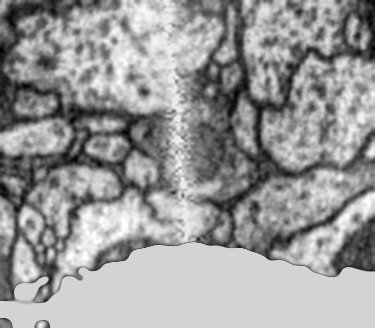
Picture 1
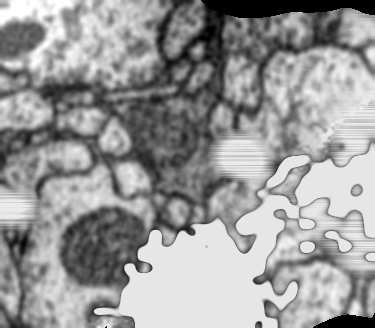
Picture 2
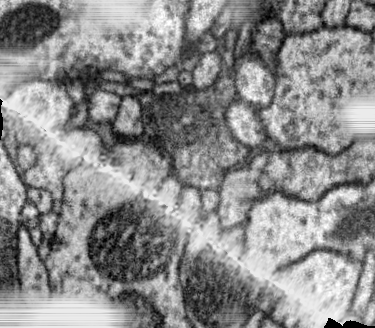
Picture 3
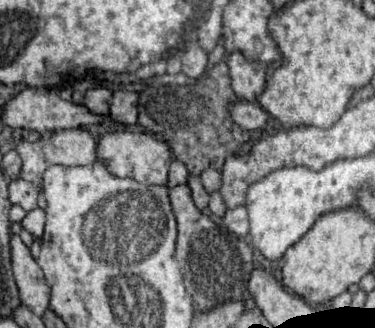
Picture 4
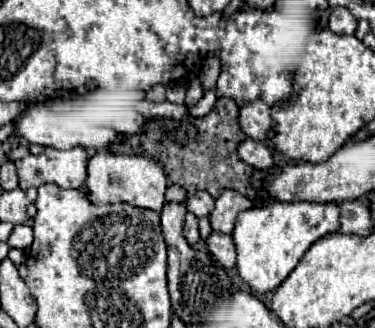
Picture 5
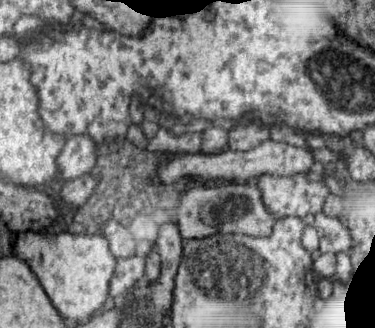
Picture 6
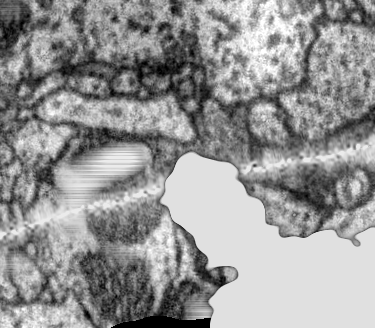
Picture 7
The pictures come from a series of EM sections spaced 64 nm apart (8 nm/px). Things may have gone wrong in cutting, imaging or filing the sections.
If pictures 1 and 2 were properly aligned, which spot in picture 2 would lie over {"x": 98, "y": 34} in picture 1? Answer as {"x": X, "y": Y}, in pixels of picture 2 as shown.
{"x": 72, "y": 7}

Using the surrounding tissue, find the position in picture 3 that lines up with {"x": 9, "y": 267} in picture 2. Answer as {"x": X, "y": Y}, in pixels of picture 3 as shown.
{"x": 37, "y": 264}

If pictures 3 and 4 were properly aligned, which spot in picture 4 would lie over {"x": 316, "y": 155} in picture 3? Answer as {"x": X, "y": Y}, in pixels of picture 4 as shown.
{"x": 312, "y": 127}

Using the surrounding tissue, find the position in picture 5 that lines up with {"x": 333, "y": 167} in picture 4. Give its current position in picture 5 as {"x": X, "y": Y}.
{"x": 326, "y": 203}

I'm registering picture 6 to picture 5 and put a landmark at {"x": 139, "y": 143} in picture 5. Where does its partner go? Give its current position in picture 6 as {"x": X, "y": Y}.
{"x": 203, "y": 170}

